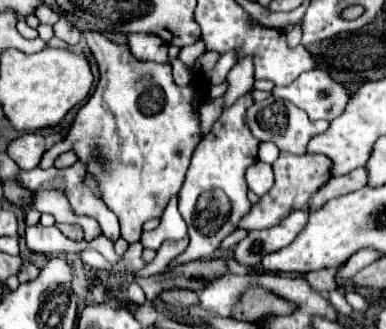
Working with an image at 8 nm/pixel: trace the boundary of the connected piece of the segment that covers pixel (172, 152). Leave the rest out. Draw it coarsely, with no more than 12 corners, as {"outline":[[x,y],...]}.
{"outline":[[83,38],[99,84],[65,140],[137,242],[203,140],[171,64]]}

